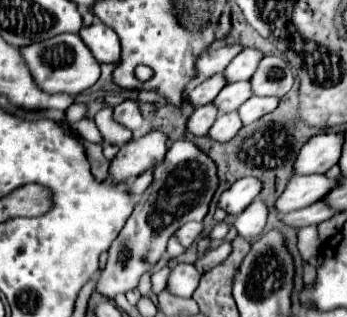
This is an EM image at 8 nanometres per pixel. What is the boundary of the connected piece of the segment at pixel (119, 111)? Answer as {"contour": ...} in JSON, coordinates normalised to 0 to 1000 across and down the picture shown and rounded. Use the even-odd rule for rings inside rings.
{"contour":[[[357,319],[346,331],[334,331],[329,344],[329,375],[369,401],[375,413],[392,413],[403,394],[409,394],[409,363],[403,363],[403,344],[398,344],[398,325],[392,319]]]}

